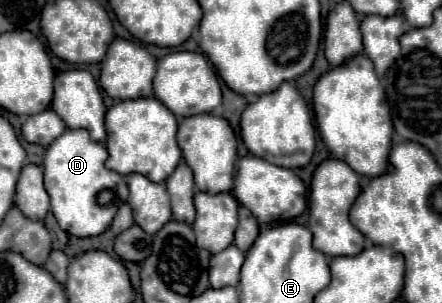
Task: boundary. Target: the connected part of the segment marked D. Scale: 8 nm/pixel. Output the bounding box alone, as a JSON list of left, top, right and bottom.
[43,130,129,236]

